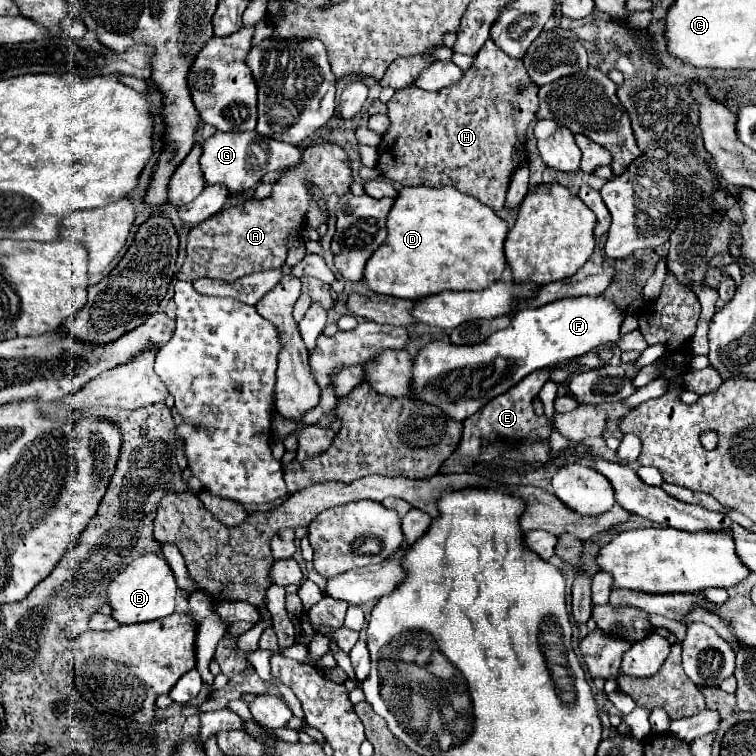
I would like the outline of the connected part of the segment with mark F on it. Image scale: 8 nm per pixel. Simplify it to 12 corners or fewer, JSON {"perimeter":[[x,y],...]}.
{"perimeter":[[604,295],[520,309],[428,343],[414,393],[464,421],[532,371],[620,339]]}

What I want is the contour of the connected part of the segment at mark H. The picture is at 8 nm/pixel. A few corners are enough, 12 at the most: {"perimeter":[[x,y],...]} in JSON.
{"perimeter":[[492,41],[386,103],[376,169],[494,211],[530,161],[538,85]]}

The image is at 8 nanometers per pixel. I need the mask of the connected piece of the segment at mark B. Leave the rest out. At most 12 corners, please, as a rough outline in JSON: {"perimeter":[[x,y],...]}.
{"perimeter":[[154,553],[108,583],[120,625],[168,617],[178,587]]}

